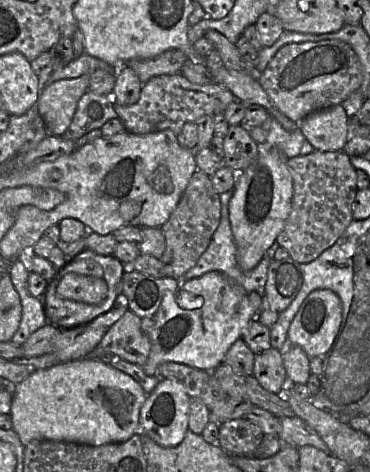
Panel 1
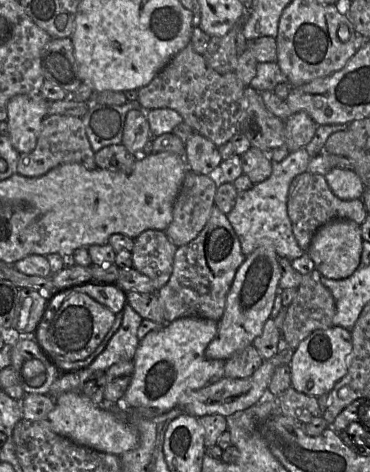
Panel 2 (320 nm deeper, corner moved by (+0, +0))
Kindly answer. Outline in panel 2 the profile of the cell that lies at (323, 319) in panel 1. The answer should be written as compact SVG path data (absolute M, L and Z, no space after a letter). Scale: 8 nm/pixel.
M340 326L313 331L294 350L290 362L291 387L316 398L331 393L335 384L348 372L352 348L351 332Z

